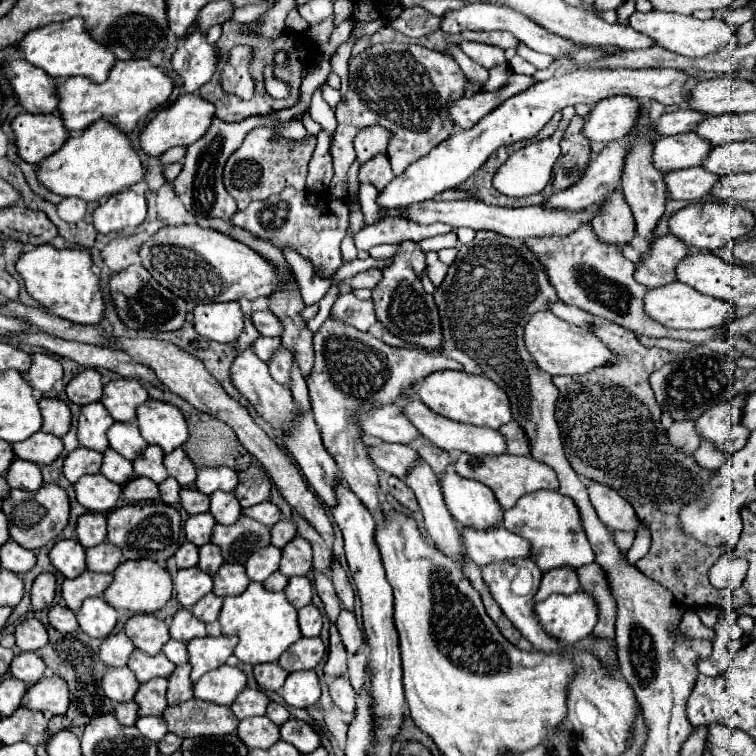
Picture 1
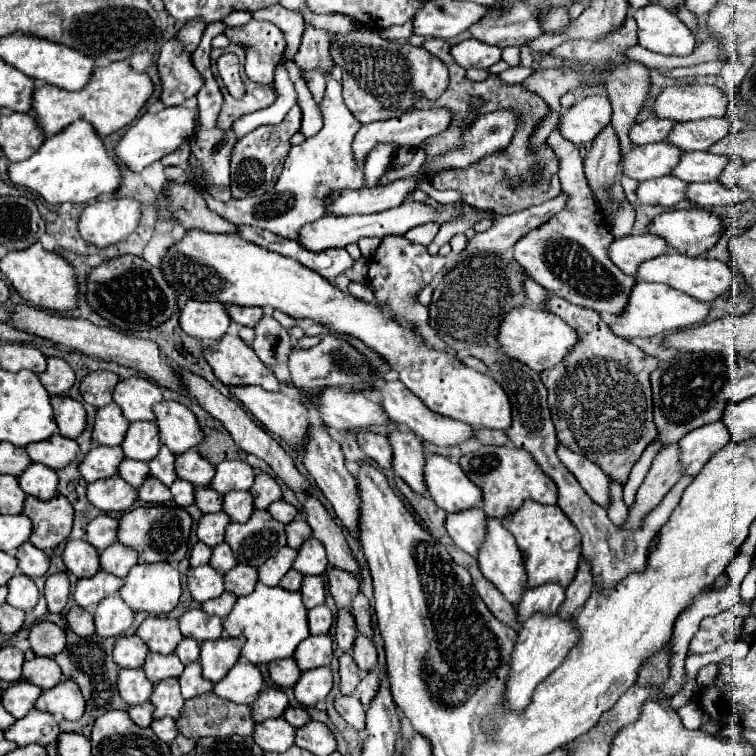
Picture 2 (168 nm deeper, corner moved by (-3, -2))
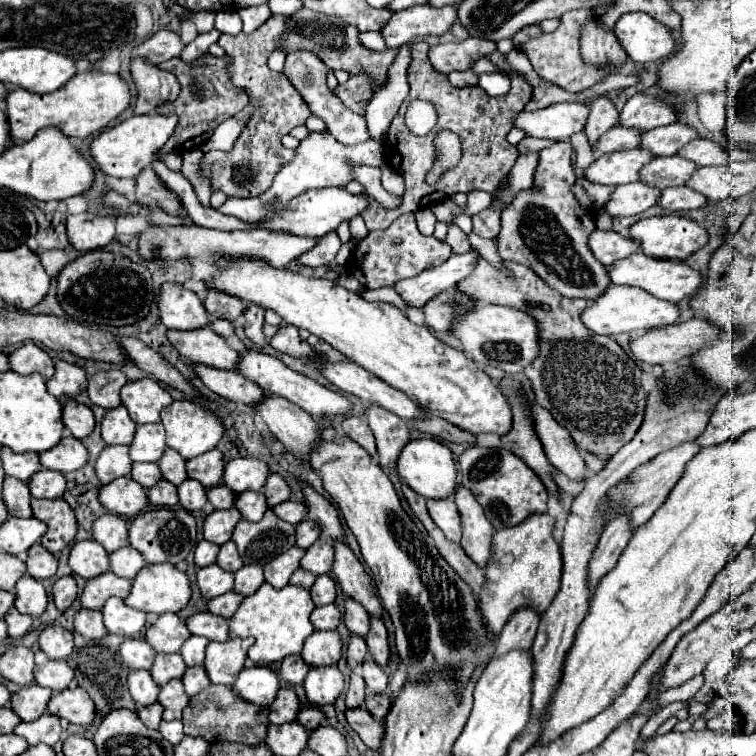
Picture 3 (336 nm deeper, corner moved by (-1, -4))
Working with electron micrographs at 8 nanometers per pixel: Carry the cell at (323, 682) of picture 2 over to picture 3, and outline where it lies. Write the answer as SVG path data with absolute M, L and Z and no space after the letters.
M329 666L329 668L311 668L305 682L305 696L311 704L317 704L317 706L323 706L323 704L333 704L335 698L339 696L339 692L343 690L345 686L345 680L343 680L343 674Z

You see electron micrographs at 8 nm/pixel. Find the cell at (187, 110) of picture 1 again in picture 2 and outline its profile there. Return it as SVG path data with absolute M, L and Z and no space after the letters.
M183 106L163 108L159 112L145 112L119 138L119 142L115 144L115 156L131 172L141 172L145 166L161 160L165 154L171 154L177 146L191 140L195 120L197 120L197 110L189 110L189 108L183 108Z

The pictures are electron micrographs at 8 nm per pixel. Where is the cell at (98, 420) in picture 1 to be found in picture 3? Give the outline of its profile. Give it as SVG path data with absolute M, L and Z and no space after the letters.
M125 406L107 410L101 420L101 438L105 444L129 444L133 440L133 430L135 422L129 418Z

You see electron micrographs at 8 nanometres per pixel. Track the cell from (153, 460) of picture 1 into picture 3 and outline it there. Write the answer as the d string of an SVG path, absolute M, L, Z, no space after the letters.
M167 448L163 452L163 458L159 460L159 468L161 468L161 474L165 480L169 480L171 484L179 486L185 478L187 478L187 472L185 472L185 458L181 458L173 448Z

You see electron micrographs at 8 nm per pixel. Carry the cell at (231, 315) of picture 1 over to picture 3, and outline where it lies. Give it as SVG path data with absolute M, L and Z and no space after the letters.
M167 282L159 292L161 322L169 330L199 330L211 324L203 300L179 284Z

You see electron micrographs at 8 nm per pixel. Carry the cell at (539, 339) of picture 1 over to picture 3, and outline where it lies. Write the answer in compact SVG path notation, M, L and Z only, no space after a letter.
M477 306L465 318L453 326L453 336L461 342L463 350L471 352L477 364L489 364L501 368L507 374L521 374L525 366L535 362L539 356L539 324L531 314L509 306Z

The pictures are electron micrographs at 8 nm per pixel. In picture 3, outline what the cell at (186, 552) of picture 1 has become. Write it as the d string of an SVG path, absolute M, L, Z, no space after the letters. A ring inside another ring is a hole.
M201 540L195 548L195 564L197 568L203 568L203 566L209 566L217 560L217 552L219 552L219 546L215 546L213 542L207 542L207 540ZM205 560L205 562L201 562Z

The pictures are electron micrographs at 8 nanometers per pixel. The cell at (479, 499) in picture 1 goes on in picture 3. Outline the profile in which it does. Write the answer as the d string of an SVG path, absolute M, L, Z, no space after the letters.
M433 438L423 440L409 440L409 444L401 450L401 458L397 460L397 474L405 478L405 482L425 498L449 498L455 494L459 480L457 480L457 466L455 458L447 444L437 442Z

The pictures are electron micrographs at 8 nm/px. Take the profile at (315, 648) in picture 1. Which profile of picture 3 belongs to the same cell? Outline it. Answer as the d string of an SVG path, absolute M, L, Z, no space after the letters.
M313 632L301 650L309 666L331 666L341 658L341 638L337 632Z

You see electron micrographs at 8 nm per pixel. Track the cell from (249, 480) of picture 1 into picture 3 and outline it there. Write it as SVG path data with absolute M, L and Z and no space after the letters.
M271 474L263 486L263 494L265 494L265 500L267 500L267 506L269 508L275 508L277 504L289 500L289 486L287 482L279 476L279 474Z

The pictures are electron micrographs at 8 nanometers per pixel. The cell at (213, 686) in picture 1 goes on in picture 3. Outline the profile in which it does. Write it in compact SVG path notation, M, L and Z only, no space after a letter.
M245 666L233 684L233 692L241 700L263 708L273 702L277 690L279 676L267 666Z

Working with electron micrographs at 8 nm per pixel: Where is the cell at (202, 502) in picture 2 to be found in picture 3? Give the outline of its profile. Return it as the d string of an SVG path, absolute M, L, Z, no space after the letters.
M223 484L213 486L213 488L207 490L207 500L213 504L215 510L233 508L233 498L235 498L233 492L231 492L227 486L223 486Z

